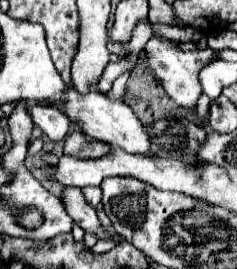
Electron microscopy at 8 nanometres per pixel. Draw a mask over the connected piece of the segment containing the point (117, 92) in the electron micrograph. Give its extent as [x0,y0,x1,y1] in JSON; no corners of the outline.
[107,73,129,99]

